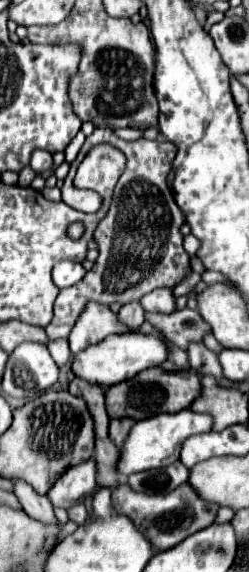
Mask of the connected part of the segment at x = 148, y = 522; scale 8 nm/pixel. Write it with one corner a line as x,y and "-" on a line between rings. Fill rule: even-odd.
126,481
122,485
118,485
114,491
112,491
114,509
118,513
128,515
136,523
136,527
142,529
146,539
150,539
150,543
154,543
154,547
158,551
172,549
178,543
182,543
186,537
212,525
216,519
216,513
220,509
218,503
202,499
190,483
178,487
178,491
172,491
170,495
138,495
136,491
130,489
130,485

